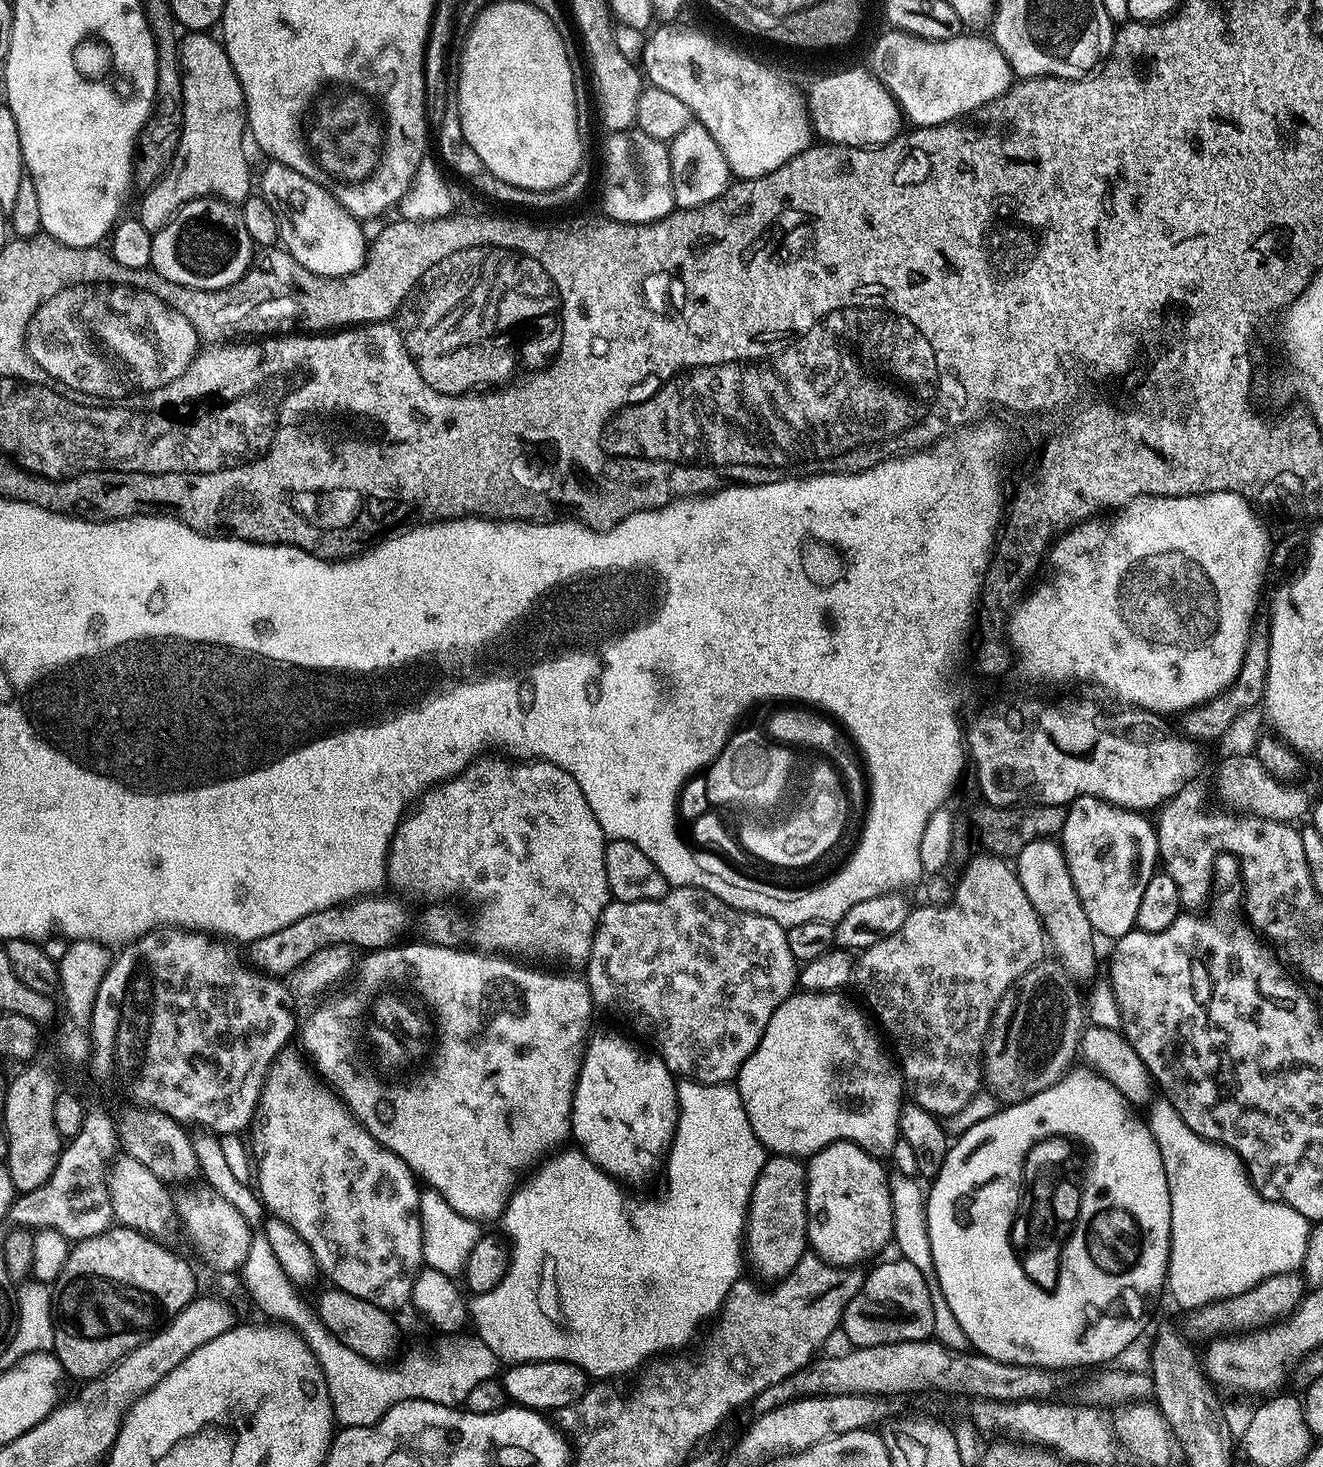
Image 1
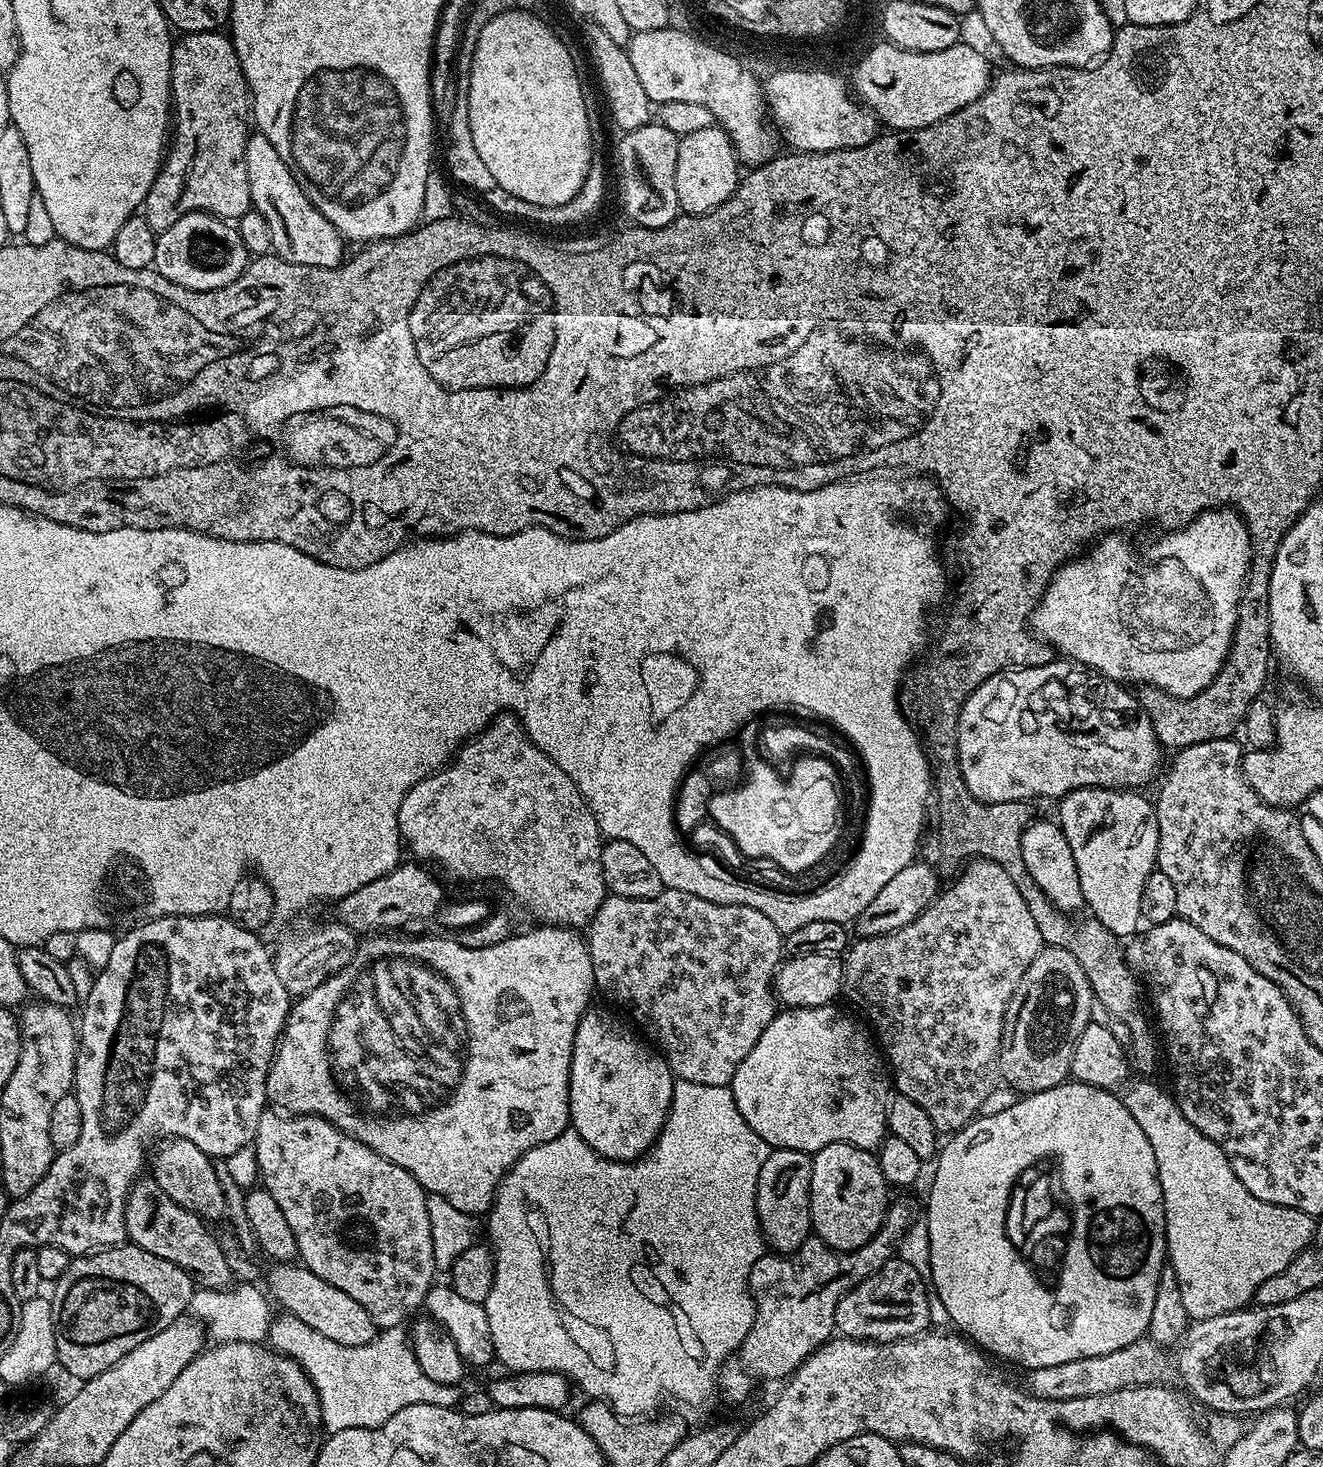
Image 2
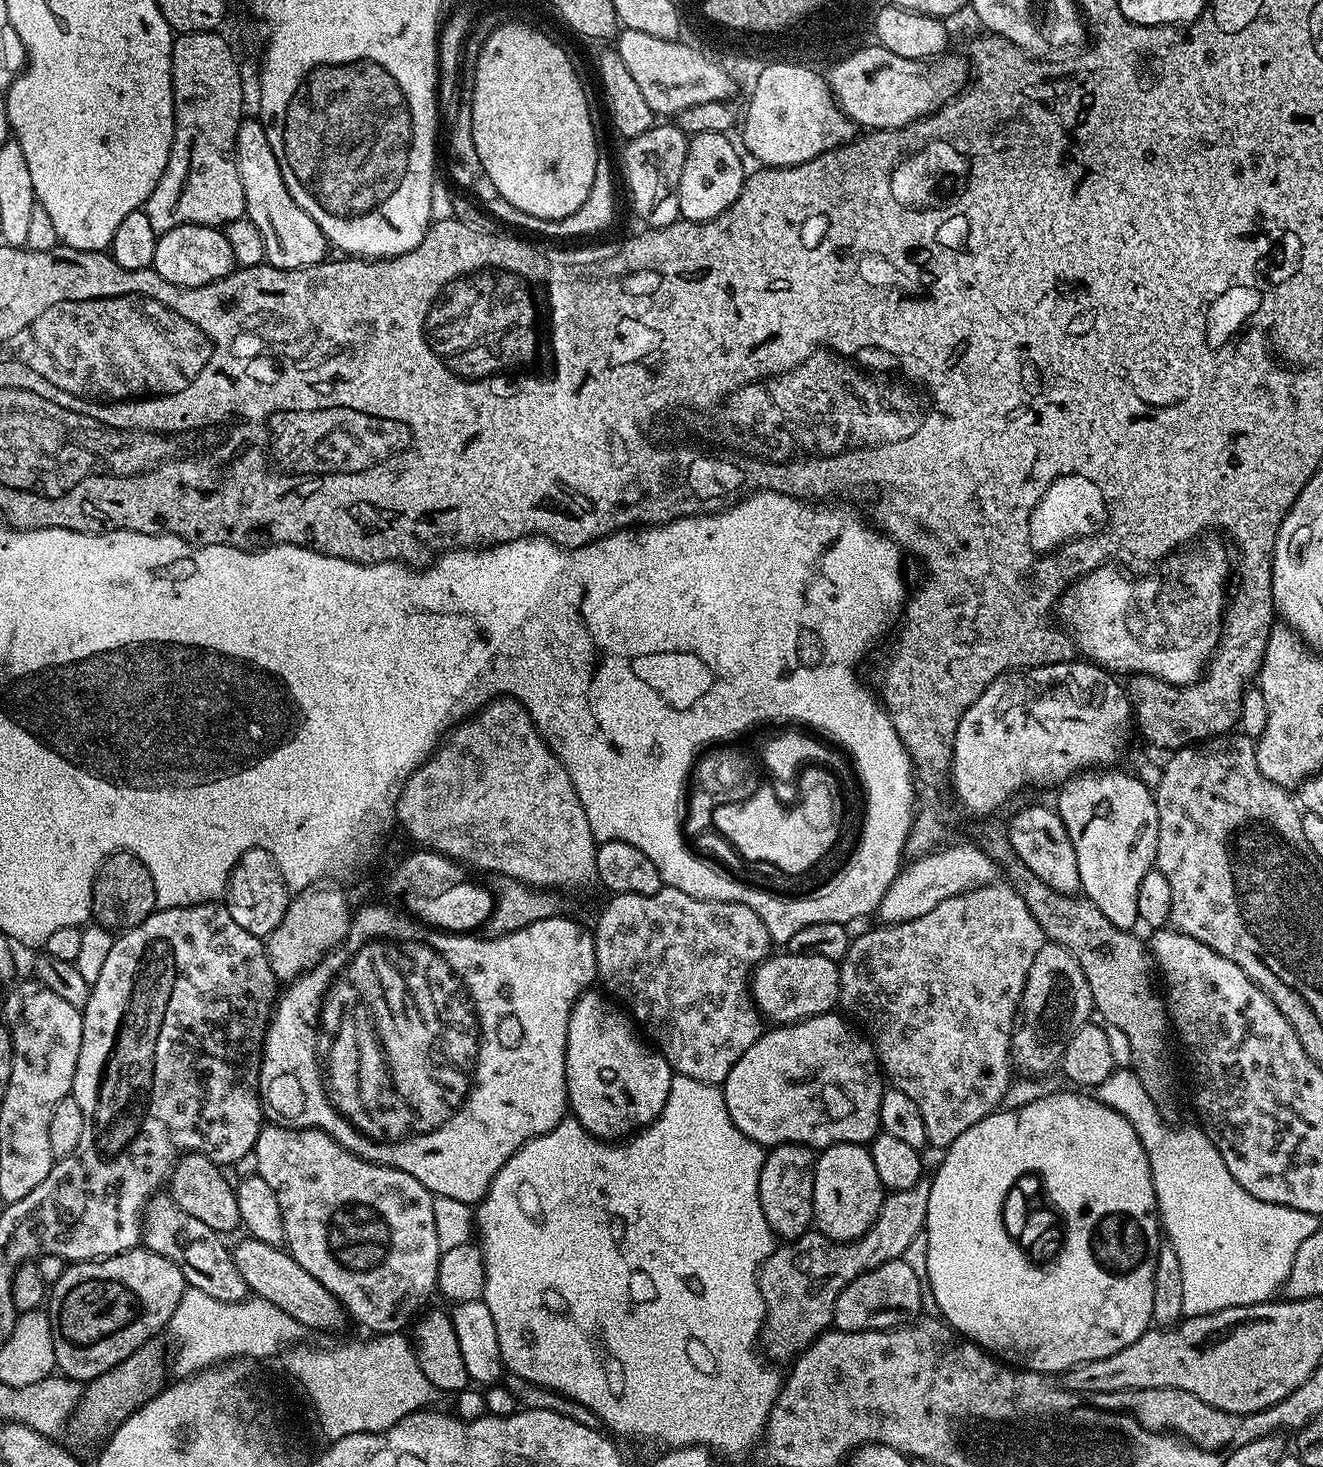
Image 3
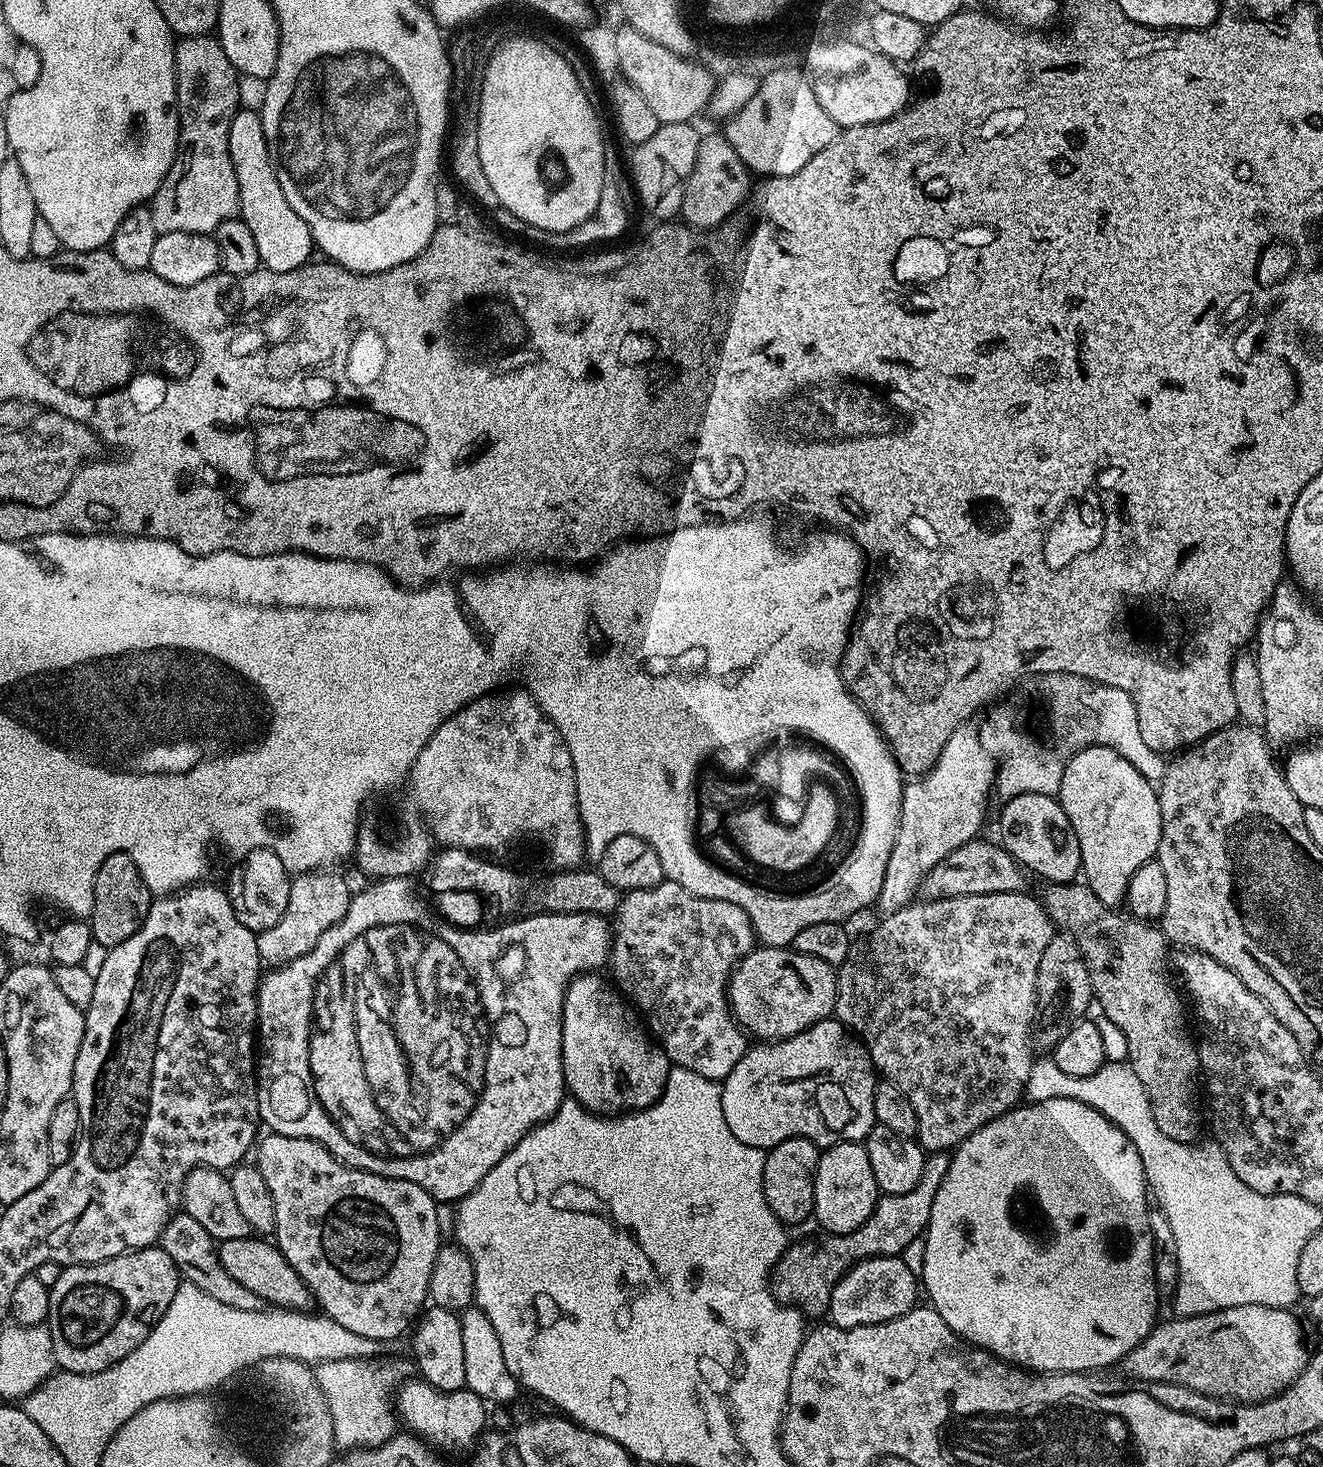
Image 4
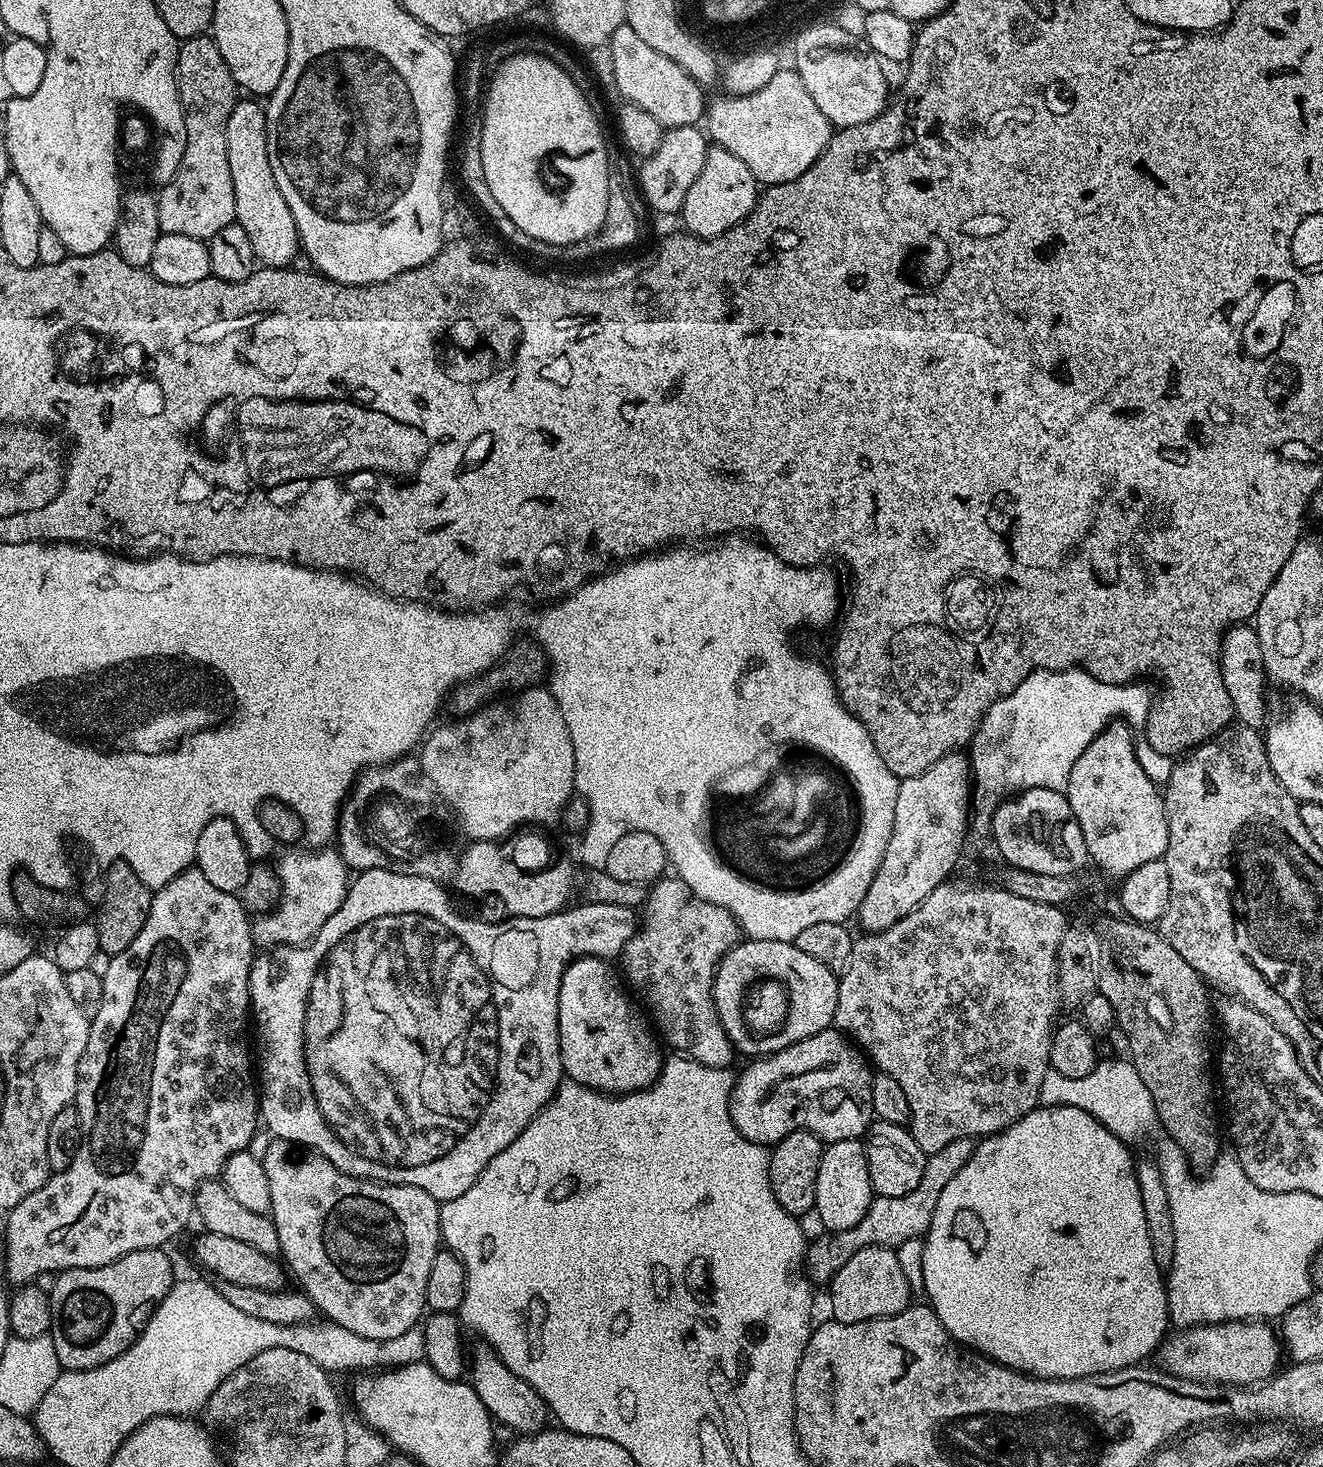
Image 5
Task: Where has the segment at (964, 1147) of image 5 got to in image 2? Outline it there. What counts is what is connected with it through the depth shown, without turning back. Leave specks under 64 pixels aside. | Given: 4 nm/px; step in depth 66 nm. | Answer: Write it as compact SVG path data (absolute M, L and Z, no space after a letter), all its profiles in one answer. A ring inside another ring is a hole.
M906 1201L889 1203L879 1230L866 1246L849 1252L829 1248L819 1238L810 1238L791 1254L765 1254L754 1262L748 1275L748 1291L756 1302L756 1317L750 1334L720 1370L718 1388L732 1404L740 1404L752 1387L764 1380L780 1380L792 1375L821 1344L827 1344L836 1332L834 1310L855 1284L861 1284L871 1272L882 1270L897 1255L902 1234L912 1225L914 1213Z

